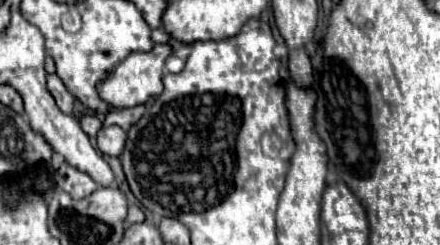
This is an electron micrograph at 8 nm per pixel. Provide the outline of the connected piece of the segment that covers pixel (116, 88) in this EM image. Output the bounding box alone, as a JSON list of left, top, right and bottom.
[97,44,171,110]

